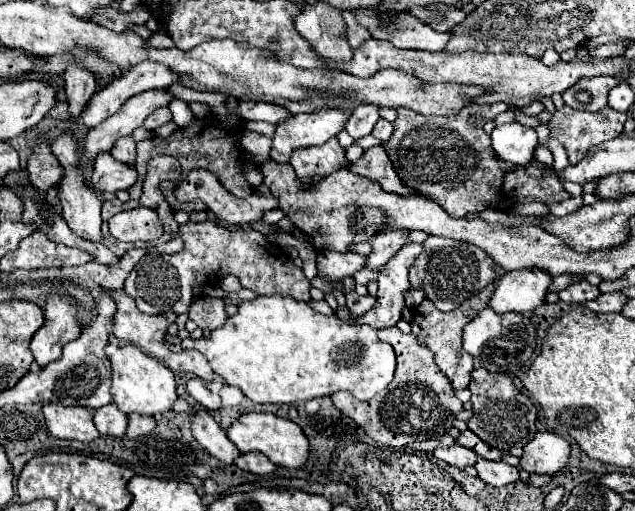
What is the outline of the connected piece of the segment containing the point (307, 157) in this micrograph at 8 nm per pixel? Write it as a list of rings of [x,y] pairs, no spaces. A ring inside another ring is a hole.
[[[331,137],[325,145],[315,145],[315,147],[301,147],[293,151],[291,165],[299,177],[299,181],[305,187],[311,187],[311,177],[313,175],[329,175],[343,165],[347,167],[345,159],[345,149],[339,145],[337,137]]]

